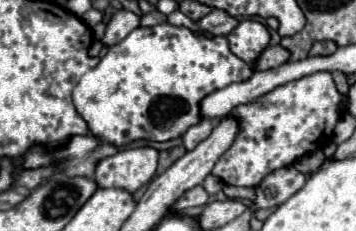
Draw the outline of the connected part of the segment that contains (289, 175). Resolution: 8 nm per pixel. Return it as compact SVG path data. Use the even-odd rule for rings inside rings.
M293 166L275 170L255 188L257 200L253 206L255 208L277 208L287 198L291 198L303 184L305 184L305 176Z

